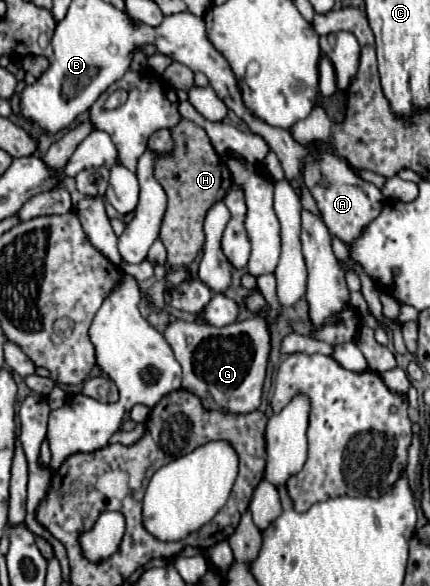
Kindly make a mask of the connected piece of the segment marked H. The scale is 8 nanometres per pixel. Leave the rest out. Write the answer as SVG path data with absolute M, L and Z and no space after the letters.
M180 120L178 126L172 128L172 136L174 136L174 152L156 162L154 176L168 194L168 210L164 214L164 222L162 222L162 228L160 228L160 238L162 238L164 246L166 246L166 250L168 250L168 266L182 268L182 266L188 266L198 256L198 252L202 250L206 212L208 212L208 208L212 204L224 200L230 186L228 186L228 166L216 154L208 134L204 132L204 128L196 126L190 120Z

